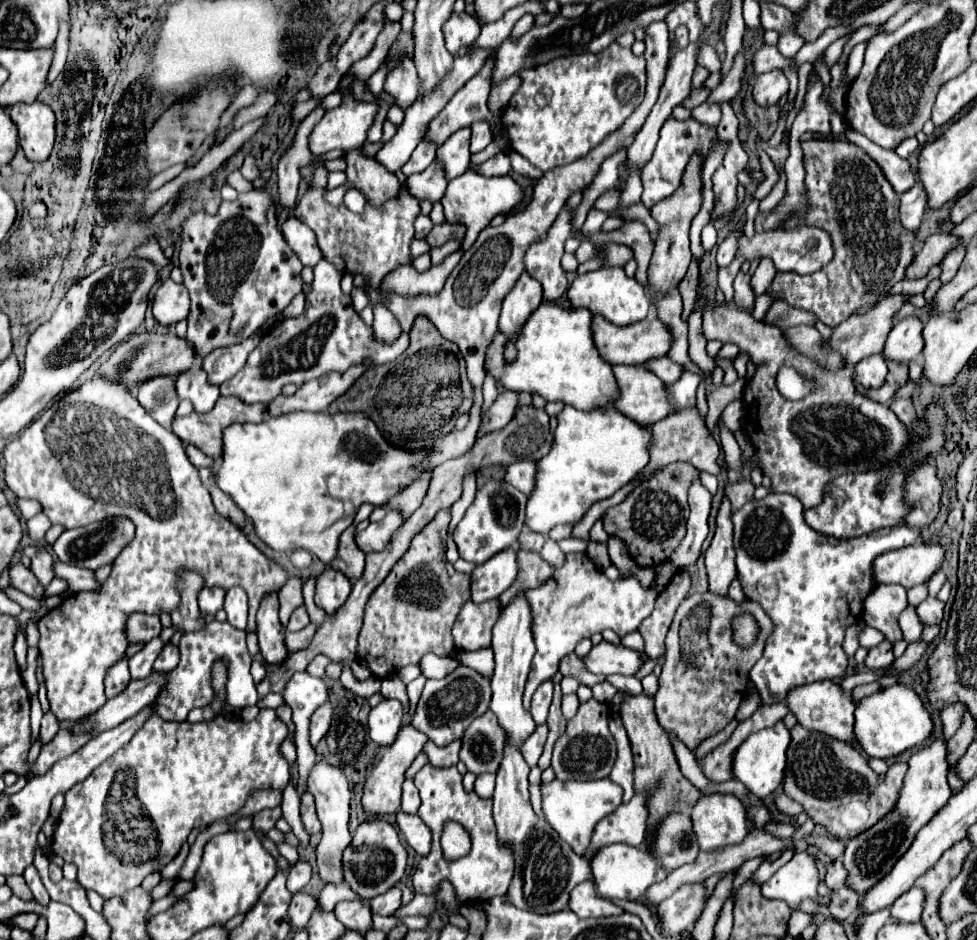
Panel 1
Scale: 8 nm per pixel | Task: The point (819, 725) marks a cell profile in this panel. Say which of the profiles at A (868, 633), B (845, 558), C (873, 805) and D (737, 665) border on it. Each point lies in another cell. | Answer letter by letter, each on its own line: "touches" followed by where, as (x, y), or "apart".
A: apart
B: touches (807, 683)
C: touches (824, 733)
D: apart

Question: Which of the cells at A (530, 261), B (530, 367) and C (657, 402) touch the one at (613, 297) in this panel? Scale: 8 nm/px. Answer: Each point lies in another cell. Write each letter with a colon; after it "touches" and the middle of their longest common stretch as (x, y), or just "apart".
A: touches (568, 287)
B: touches (582, 307)
C: apart

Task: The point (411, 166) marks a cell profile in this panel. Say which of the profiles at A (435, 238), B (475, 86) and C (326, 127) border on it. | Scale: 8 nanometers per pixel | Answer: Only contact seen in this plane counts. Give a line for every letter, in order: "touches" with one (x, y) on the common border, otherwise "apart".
A: apart
B: touches (431, 143)
C: apart

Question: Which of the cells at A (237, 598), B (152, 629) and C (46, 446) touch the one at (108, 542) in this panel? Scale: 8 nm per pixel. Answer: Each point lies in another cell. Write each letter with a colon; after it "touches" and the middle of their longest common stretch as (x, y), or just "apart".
A: apart
B: apart
C: touches (104, 519)

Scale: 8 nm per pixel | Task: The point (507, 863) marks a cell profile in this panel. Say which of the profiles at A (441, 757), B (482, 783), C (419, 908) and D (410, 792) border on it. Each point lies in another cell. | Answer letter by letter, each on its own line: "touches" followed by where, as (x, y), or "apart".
A: touches (441, 767)
B: touches (481, 796)
C: touches (423, 893)
D: touches (418, 794)

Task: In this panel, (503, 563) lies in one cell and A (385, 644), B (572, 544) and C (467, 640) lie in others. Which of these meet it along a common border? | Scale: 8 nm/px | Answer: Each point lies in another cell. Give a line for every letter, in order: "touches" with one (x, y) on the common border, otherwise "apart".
A: touches (470, 586)
B: apart
C: touches (482, 602)

